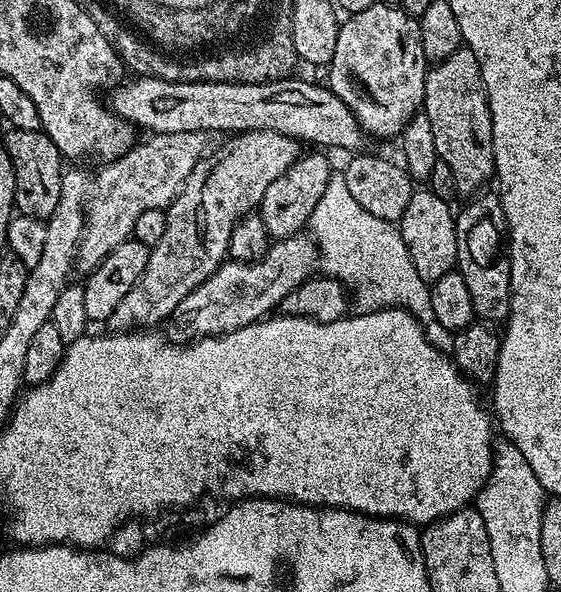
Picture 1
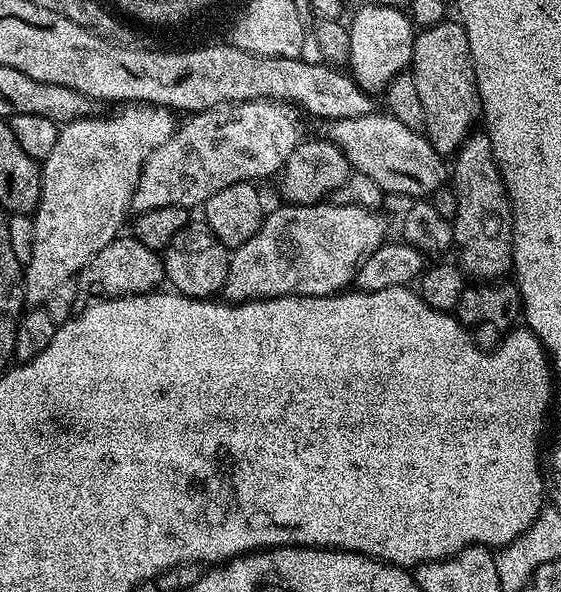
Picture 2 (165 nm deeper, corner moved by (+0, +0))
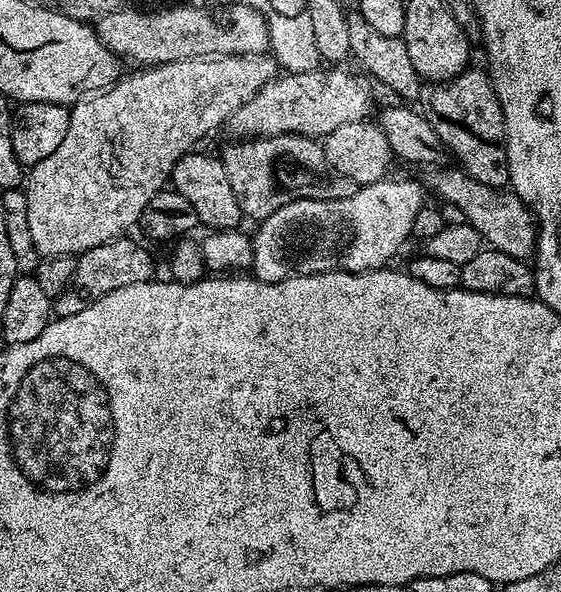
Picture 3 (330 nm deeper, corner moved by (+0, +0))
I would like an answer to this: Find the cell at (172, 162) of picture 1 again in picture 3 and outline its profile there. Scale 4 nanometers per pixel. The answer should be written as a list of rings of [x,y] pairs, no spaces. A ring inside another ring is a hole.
[[[336,66],[332,72],[317,70],[308,73],[280,74],[271,80],[250,102],[246,102],[232,115],[230,128],[237,132],[240,138],[255,138],[258,136],[281,136],[294,134],[301,138],[323,138],[338,130],[338,126],[346,126],[346,122],[363,120],[369,115],[368,107],[373,107],[374,101],[369,92],[369,85],[358,77],[343,72],[343,67]]]

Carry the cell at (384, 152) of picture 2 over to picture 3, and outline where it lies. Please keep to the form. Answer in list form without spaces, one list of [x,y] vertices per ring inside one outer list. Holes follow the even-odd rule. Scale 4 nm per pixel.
[[[436,166],[426,179],[429,193],[440,196],[441,201],[453,203],[461,209],[467,224],[480,232],[480,239],[489,248],[496,248],[502,254],[510,254],[519,260],[528,260],[536,250],[536,218],[527,206],[511,190],[486,186],[470,178],[463,168]]]

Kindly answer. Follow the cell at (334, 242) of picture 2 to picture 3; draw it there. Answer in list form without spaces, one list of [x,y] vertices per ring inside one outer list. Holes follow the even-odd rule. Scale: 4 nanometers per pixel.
[[[385,178],[357,187],[350,198],[337,200],[295,200],[282,210],[274,210],[264,220],[251,237],[252,263],[250,272],[262,282],[282,282],[295,276],[309,276],[323,272],[373,272],[389,263],[388,259],[412,236],[414,214],[425,207],[426,188],[416,180],[392,180]]]

